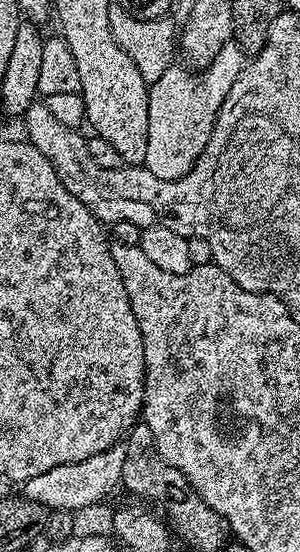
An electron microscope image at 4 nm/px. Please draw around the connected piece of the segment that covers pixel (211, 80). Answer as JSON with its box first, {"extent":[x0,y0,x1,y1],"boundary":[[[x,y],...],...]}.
{"extent":[145,60,244,180],"boundary":[[[214,60],[205,66],[204,72],[200,78],[194,78],[185,67],[180,64],[173,64],[161,76],[161,80],[150,83],[147,99],[149,100],[149,148],[145,148],[145,165],[153,176],[161,180],[177,180],[185,176],[192,168],[193,164],[201,156],[205,144],[215,127],[217,112],[229,96],[229,88],[233,88],[233,80],[244,68],[244,63],[240,62],[221,62]]]}

